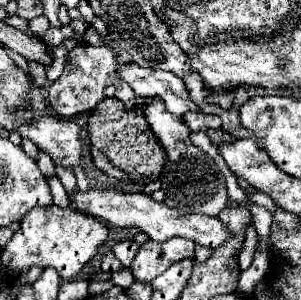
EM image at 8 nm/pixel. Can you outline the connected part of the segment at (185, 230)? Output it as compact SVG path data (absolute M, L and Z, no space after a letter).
M78 190L74 194L74 198L70 198L70 202L74 202L74 206L80 212L90 212L96 218L102 218L112 226L138 228L156 242L164 242L172 236L182 236L182 238L194 240L196 244L202 244L206 248L218 248L220 244L224 244L224 240L232 238L232 232L228 232L228 226L222 224L222 220L218 216L184 214L180 210L168 208L168 204L154 202L148 194L124 194L124 192L116 192L116 190L88 190L88 192Z

